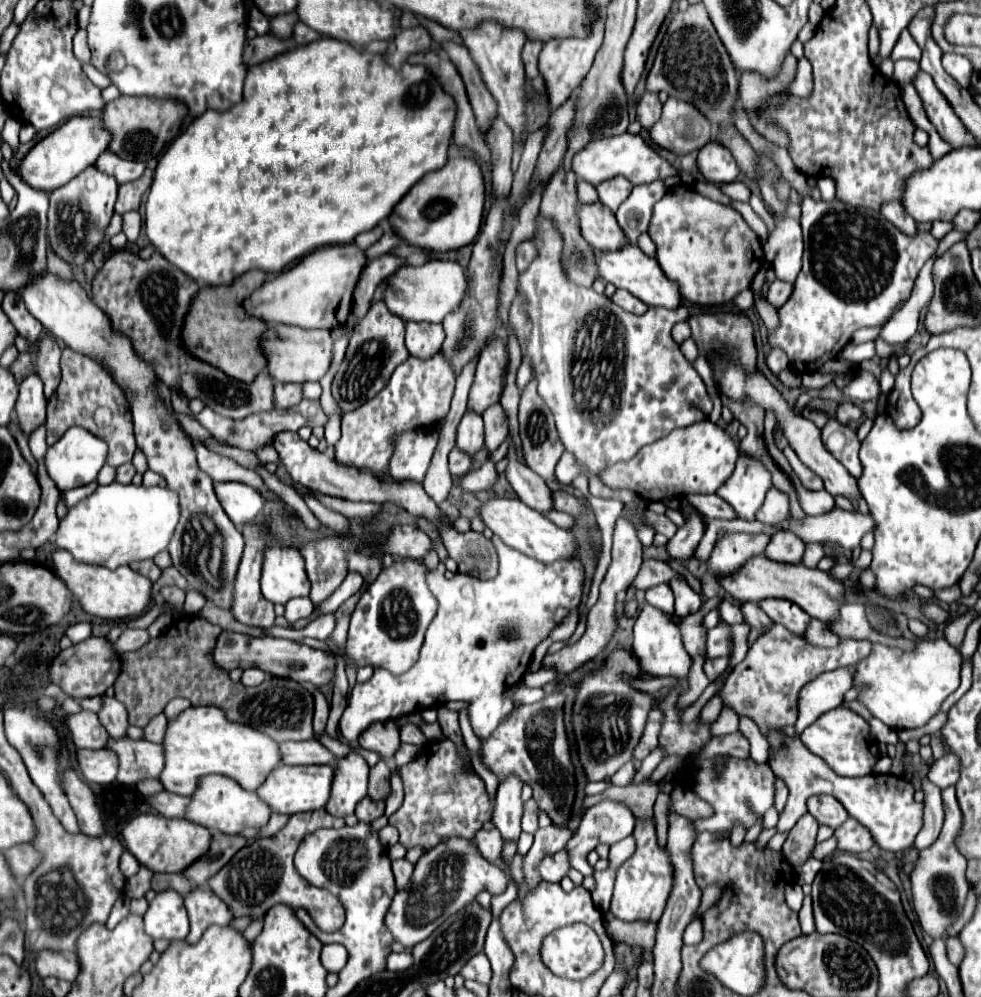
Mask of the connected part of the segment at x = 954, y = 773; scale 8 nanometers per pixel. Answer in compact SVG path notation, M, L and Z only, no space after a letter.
M947 752L943 758L935 760L935 764L929 768L929 780L939 788L955 784L959 780L959 774L961 774L961 762L953 752Z

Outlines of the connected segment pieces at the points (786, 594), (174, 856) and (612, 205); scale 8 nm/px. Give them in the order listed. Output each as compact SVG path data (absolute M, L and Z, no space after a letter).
M765 554L749 558L735 574L719 576L717 584L723 586L727 594L731 594L735 600L745 602L761 602L765 598L785 598L799 608L803 608L811 618L817 618L821 622L831 622L837 618L837 608L843 604L843 584L839 580L833 580L827 572L821 572L817 568L807 568L803 564L783 564L769 560Z
M141 814L123 828L123 838L127 842L127 850L149 870L153 872L175 872L189 868L195 860L199 860L211 844L211 832L203 826L197 826L189 820L181 818L161 818L153 814Z
M615 176L611 180L605 180L597 186L599 200L611 210L617 212L617 208L629 198L629 192L633 190L633 184L625 176Z

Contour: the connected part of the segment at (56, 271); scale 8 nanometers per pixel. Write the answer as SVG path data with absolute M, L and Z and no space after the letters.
M49 248L47 252L49 252L49 256L47 256L49 272L51 272L53 276L61 278L61 280L75 280L75 274L73 274L71 266L69 266L69 264L65 264L63 260L59 260L57 256L53 256L53 250L51 250L51 248Z

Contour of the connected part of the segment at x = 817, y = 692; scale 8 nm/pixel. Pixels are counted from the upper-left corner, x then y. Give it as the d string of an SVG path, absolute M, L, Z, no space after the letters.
M843 666L833 672L825 672L813 682L809 682L799 694L799 720L795 724L795 738L813 724L821 714L843 704L845 692L851 688L855 676L853 666Z

